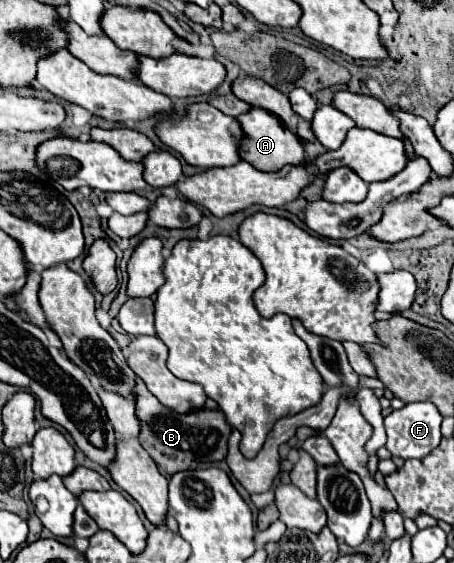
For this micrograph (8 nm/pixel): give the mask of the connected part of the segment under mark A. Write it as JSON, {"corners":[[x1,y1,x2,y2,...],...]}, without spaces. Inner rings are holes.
{"corners":[[251,107,249,113,243,113,241,117,237,117,237,123,241,125,241,131,245,133,245,141,239,145,241,159,247,163,253,163,255,169,279,171,287,163,299,165,305,159,303,143,289,129,285,129,285,125,281,125,277,117,273,117,271,113,265,113,265,109]]}

